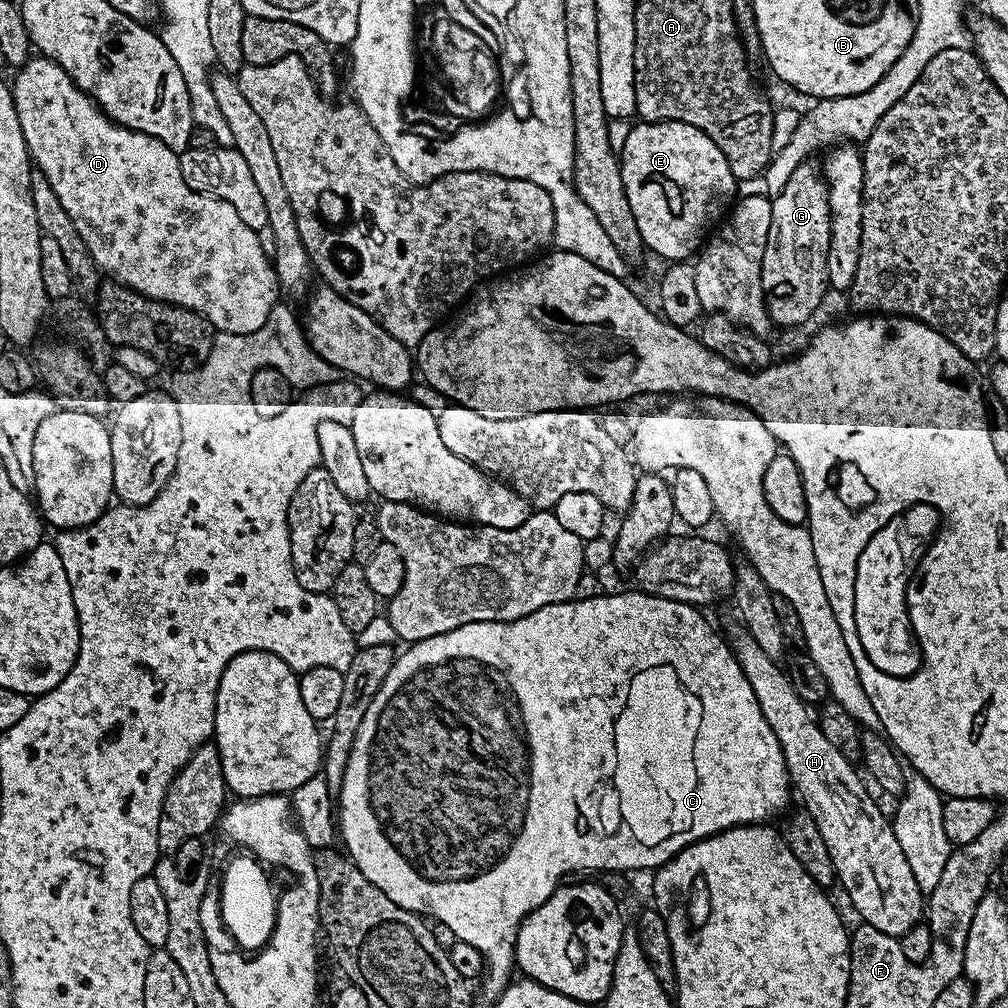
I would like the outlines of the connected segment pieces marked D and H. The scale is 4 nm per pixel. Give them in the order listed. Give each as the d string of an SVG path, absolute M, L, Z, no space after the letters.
M36 54L33 55L26 63L19 65L18 71L20 72L16 76L16 80L11 81L12 85L12 97L14 98L14 106L18 110L18 123L22 125L22 138L26 138L26 146L28 152L32 156L32 163L42 173L45 178L50 182L50 186L54 190L54 194L58 194L58 202L62 202L62 207L66 209L66 214L70 214L70 218L74 218L74 227L78 229L78 234L82 234L82 242L86 242L86 246L90 250L90 254L94 258L96 267L100 269L101 273L107 274L108 272L113 281L119 282L126 288L132 288L135 292L140 292L143 296L147 296L149 300L164 300L167 304L181 304L183 308L193 308L195 312L201 312L208 321L211 322L213 329L219 330L221 333L227 334L233 332L234 334L250 334L254 330L258 330L266 322L266 318L270 314L270 310L278 302L278 285L276 283L276 270L273 261L270 259L269 253L266 251L266 244L262 239L261 233L250 230L250 226L246 226L246 222L242 222L242 218L238 218L238 210L234 210L234 206L230 206L230 202L225 200L219 200L216 196L209 196L206 192L195 192L190 190L190 186L186 186L186 182L182 178L182 170L180 169L180 158L177 153L170 150L170 146L163 144L158 138L153 136L147 136L141 132L135 132L120 124L116 124L115 121L106 117L105 113L97 107L95 100L92 100L86 93L84 93L77 84L73 82L66 70L62 70L62 66L58 66L52 60L46 59L46 57Z
M737 630L730 636L730 647L750 682L750 690L754 690L754 698L762 710L762 718L766 718L770 730L774 730L774 738L778 738L782 746L784 765L791 787L795 795L797 792L804 799L803 811L808 812L810 818L814 818L822 834L822 842L826 842L830 862L834 862L839 887L844 887L853 910L860 915L859 919L863 923L874 926L874 930L882 930L882 934L897 938L906 935L913 926L921 923L926 912L926 896L920 891L918 882L914 882L910 862L906 862L906 854L902 854L902 846L898 846L898 838L894 838L889 817L884 817L884 812L876 805L875 798L868 796L863 782L860 781L861 773L852 769L855 768L853 761L838 754L838 746L834 746L834 742L830 742L830 738L822 734L817 717L813 713L811 716L808 713L811 712L809 705L805 704L802 698L798 698L787 671L763 653L762 646L758 646L758 642L754 642L748 632Z

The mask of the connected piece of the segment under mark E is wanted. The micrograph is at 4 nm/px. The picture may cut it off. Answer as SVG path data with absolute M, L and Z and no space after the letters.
M667 120L666 122L658 122L657 124L636 122L636 125L629 130L628 137L624 140L624 149L622 147L619 149L618 159L622 182L626 190L626 198L630 202L630 210L634 210L634 222L638 222L638 234L642 234L642 242L645 249L651 255L653 252L654 255L661 256L664 262L684 262L689 258L695 257L701 251L706 237L713 231L714 226L721 223L726 209L733 203L734 197L737 195L736 187L738 187L738 181L734 173L730 170L730 162L726 162L726 154L722 154L722 150L718 150L718 146L714 146L714 142L702 130L698 130L686 122Z

